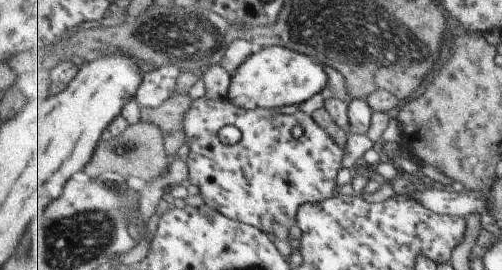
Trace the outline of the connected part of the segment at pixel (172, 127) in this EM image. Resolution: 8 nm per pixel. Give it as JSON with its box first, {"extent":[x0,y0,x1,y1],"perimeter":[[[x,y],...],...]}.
{"extent":[142,93,195,158],"perimeter":[[[175,93],[159,108],[143,108],[142,120],[156,124],[163,132],[167,156],[174,158],[178,148],[185,143],[184,122],[195,100],[189,95]]]}

